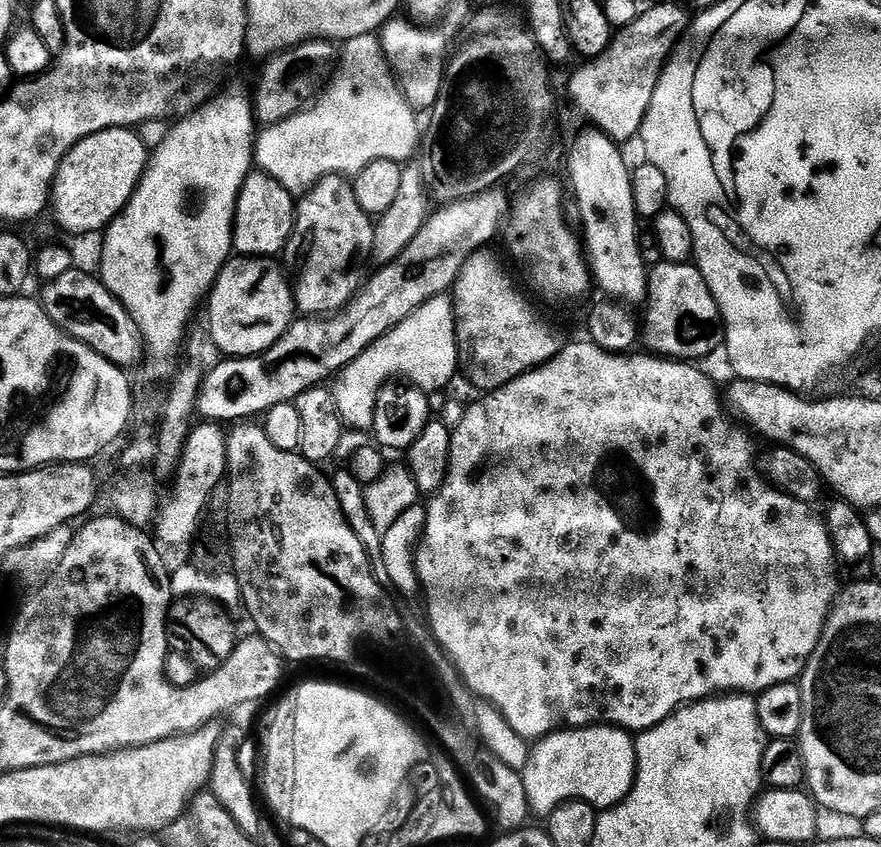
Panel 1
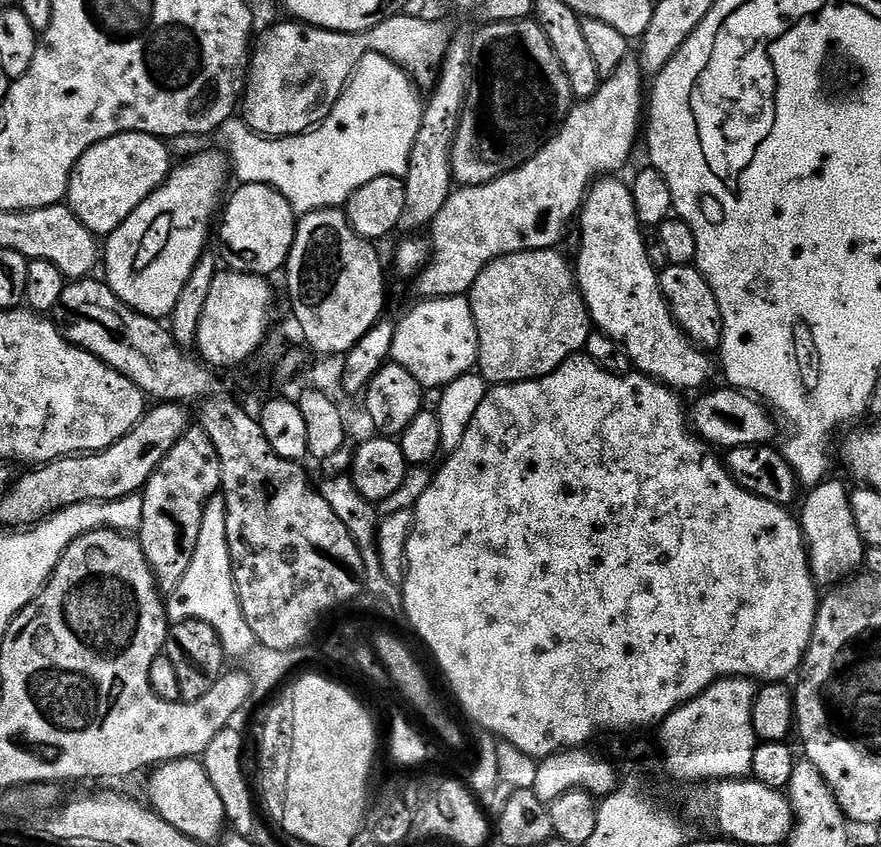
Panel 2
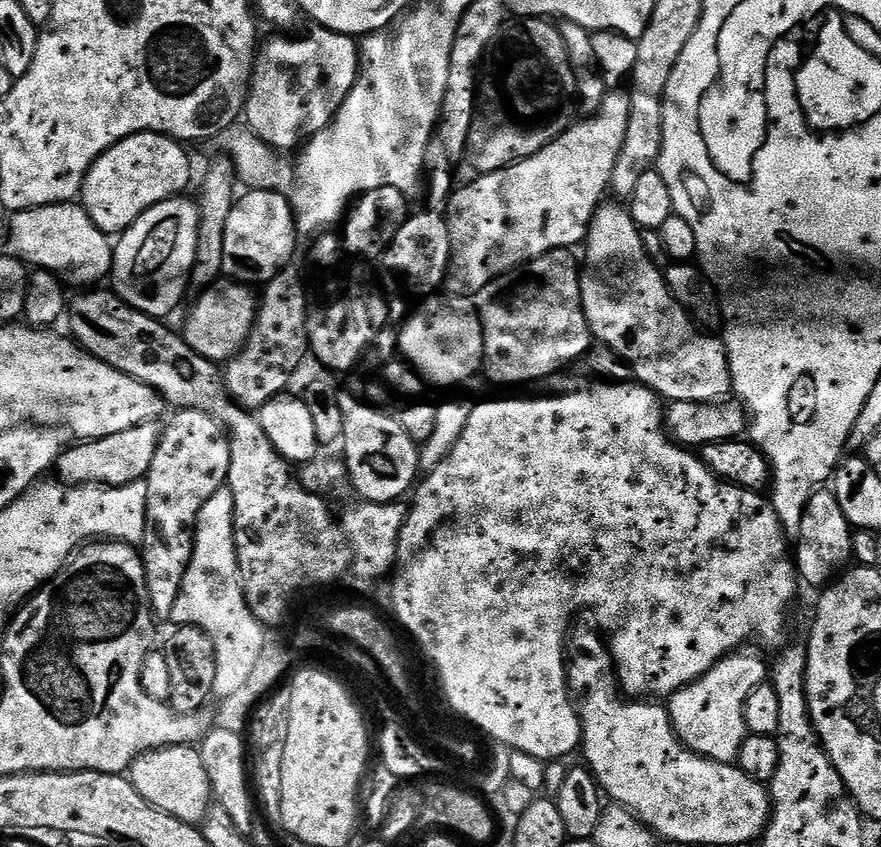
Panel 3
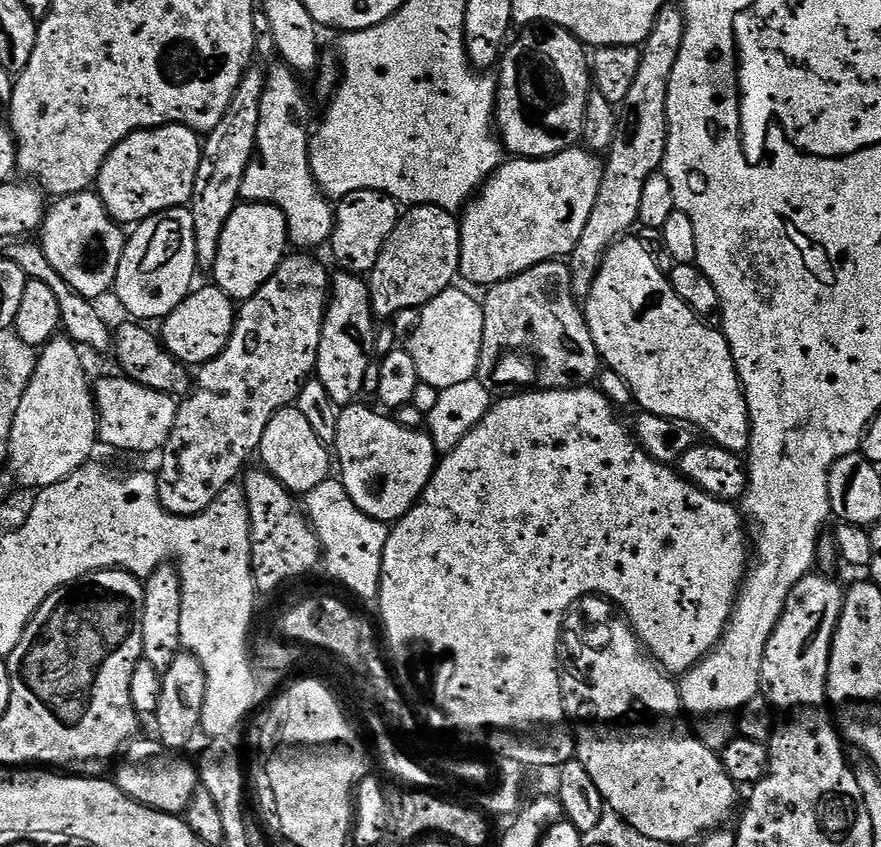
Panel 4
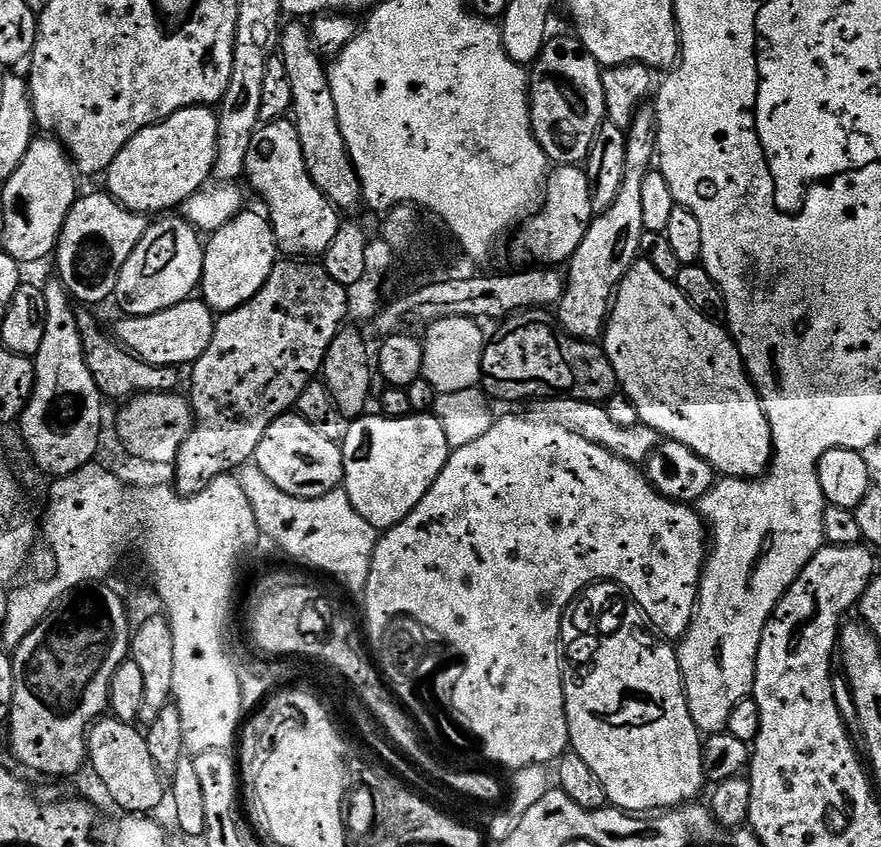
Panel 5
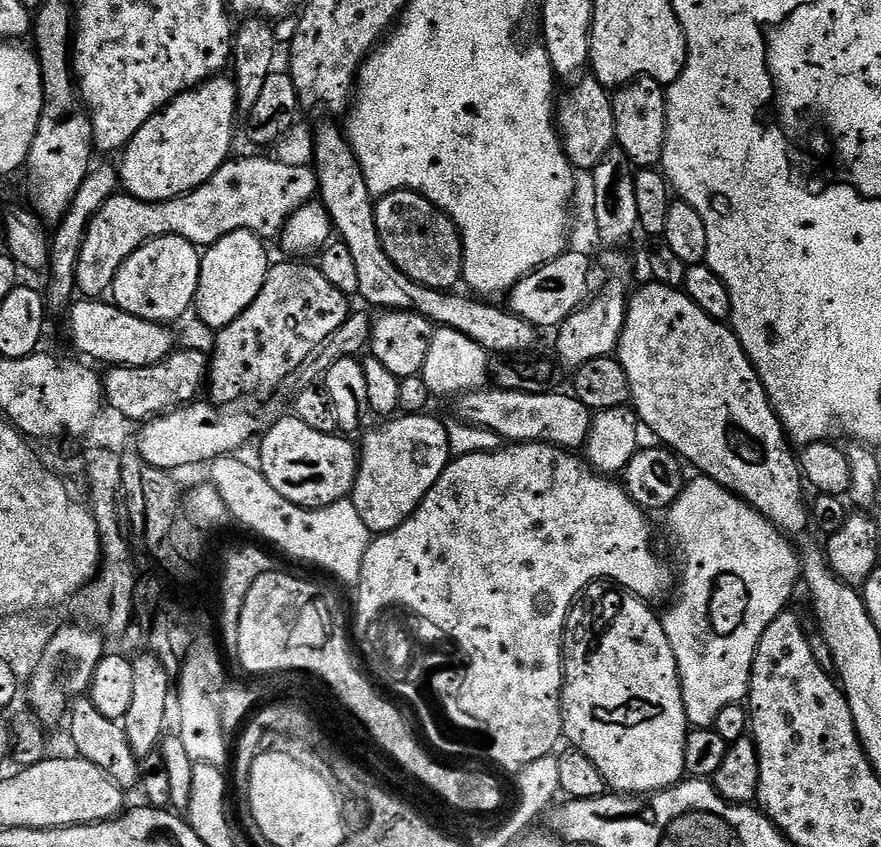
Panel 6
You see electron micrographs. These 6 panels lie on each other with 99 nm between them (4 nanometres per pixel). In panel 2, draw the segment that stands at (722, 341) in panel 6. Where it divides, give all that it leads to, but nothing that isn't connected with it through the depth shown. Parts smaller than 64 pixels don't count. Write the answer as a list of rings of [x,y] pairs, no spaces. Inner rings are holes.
[[[600,178],[589,187],[579,213],[580,220],[580,257],[574,260],[576,282],[588,311],[592,313],[593,325],[605,335],[612,337],[617,345],[637,364],[643,375],[659,380],[661,383],[680,388],[700,388],[708,380],[708,360],[703,351],[693,344],[680,331],[672,319],[664,293],[660,291],[658,268],[652,265],[648,257],[648,248],[644,245],[642,225],[632,197],[632,189],[620,178]]]

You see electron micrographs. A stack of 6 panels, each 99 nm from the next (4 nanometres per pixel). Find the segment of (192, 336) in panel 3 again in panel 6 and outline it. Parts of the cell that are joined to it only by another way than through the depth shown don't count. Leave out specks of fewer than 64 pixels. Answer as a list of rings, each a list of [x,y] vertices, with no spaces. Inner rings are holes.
[[[80,298],[67,309],[68,315],[68,336],[72,339],[72,344],[84,356],[89,356],[92,360],[101,360],[104,366],[119,366],[121,368],[141,368],[156,364],[160,360],[165,360],[171,356],[177,347],[178,340],[171,327],[156,324],[152,320],[142,320],[129,312],[123,312],[117,308],[115,303],[107,302],[100,298]]]

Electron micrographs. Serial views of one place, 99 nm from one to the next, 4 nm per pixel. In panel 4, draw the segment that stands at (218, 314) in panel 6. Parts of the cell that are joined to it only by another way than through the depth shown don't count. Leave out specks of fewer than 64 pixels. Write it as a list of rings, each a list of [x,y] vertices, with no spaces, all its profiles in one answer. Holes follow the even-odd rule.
[[[251,202],[237,204],[222,230],[220,249],[214,269],[214,275],[216,275],[215,287],[222,289],[226,295],[231,296],[233,301],[243,302],[248,300],[278,270],[279,264],[286,257],[284,247],[289,247],[289,244],[288,220],[282,214],[282,210],[278,210],[272,204],[254,204]]]

